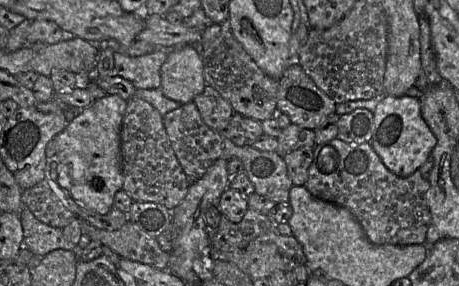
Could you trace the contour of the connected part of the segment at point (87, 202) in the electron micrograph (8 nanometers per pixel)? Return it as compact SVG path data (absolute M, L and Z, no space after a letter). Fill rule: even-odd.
M107 94L105 97L94 100L92 104L80 111L80 113L68 122L65 129L54 136L46 147L47 161L45 177L48 179L48 171L51 176L52 165L55 162L59 165L58 179L53 179L66 198L72 198L76 203L87 209L94 210L100 214L108 213L114 206L114 196L122 190L123 172L120 149L120 131L127 107L127 101L117 95ZM56 149L55 162L49 164L49 157L52 151Z

